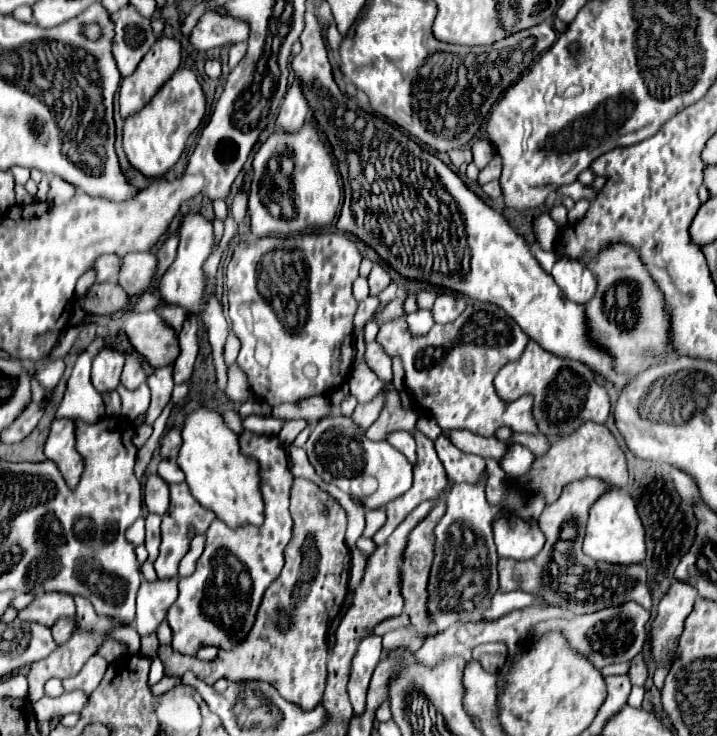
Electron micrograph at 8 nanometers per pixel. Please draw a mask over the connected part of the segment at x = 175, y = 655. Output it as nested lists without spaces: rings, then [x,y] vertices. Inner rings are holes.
[[[296,478],[292,486],[290,514],[294,518],[294,530],[284,552],[286,564],[276,582],[272,582],[266,590],[252,630],[236,646],[232,646],[232,650],[218,650],[218,656],[212,662],[182,656],[170,646],[160,646],[158,658],[166,668],[166,676],[180,678],[184,672],[192,670],[208,684],[214,684],[220,678],[226,678],[228,682],[264,680],[272,684],[284,700],[296,702],[302,710],[312,710],[320,704],[328,678],[326,638],[330,622],[342,610],[348,594],[350,550],[344,544],[346,512],[316,484]],[[278,606],[284,606],[284,610],[294,614],[294,628],[288,636],[278,634],[274,628]]]

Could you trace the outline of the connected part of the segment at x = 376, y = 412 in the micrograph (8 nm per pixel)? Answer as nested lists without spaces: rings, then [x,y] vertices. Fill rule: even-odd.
[[[378,394],[372,402],[368,404],[358,404],[354,414],[352,414],[352,420],[356,422],[356,426],[360,426],[362,430],[366,430],[378,416],[380,416],[380,410],[382,410],[382,404],[384,404],[384,398],[382,394]]]

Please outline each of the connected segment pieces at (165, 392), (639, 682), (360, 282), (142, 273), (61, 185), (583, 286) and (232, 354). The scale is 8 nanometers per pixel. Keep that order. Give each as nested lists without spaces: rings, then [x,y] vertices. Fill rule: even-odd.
[[[168,364],[164,368],[156,368],[152,372],[152,376],[148,376],[146,384],[152,390],[152,402],[150,402],[150,408],[144,414],[144,424],[150,424],[152,426],[154,420],[160,416],[162,408],[168,404],[168,400],[172,396],[172,388],[174,388],[172,370],[174,370],[174,366]]]
[[[638,654],[632,662],[630,662],[630,682],[632,686],[644,686],[646,678],[648,678],[648,666],[646,666],[646,660],[642,654]]]
[[[358,276],[353,284],[353,295],[358,302],[369,296],[369,285],[367,278]]]
[[[152,252],[126,254],[120,258],[120,274],[116,282],[126,294],[136,294],[138,290],[150,284],[154,270],[156,270],[156,256]]]
[[[54,176],[52,182],[50,182],[48,202],[50,202],[50,204],[62,204],[62,202],[68,202],[68,200],[72,198],[74,192],[76,192],[76,188],[74,188],[70,182],[66,182],[66,180]]]
[[[562,258],[552,268],[552,278],[564,292],[564,296],[576,304],[586,304],[596,292],[596,280],[590,270],[586,270],[580,262],[572,262]]]
[[[230,332],[228,342],[226,342],[226,352],[224,352],[224,356],[226,356],[226,364],[228,364],[228,366],[236,362],[238,352],[240,352],[240,340],[238,340],[238,336],[236,336],[234,332]]]

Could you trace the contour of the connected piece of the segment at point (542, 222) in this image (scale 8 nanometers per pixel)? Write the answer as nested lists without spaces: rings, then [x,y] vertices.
[[[544,214],[544,216],[534,220],[534,232],[536,232],[536,240],[538,240],[540,248],[544,248],[544,250],[554,248],[554,242],[556,242],[556,236],[558,236],[558,226],[550,218],[550,214]]]

